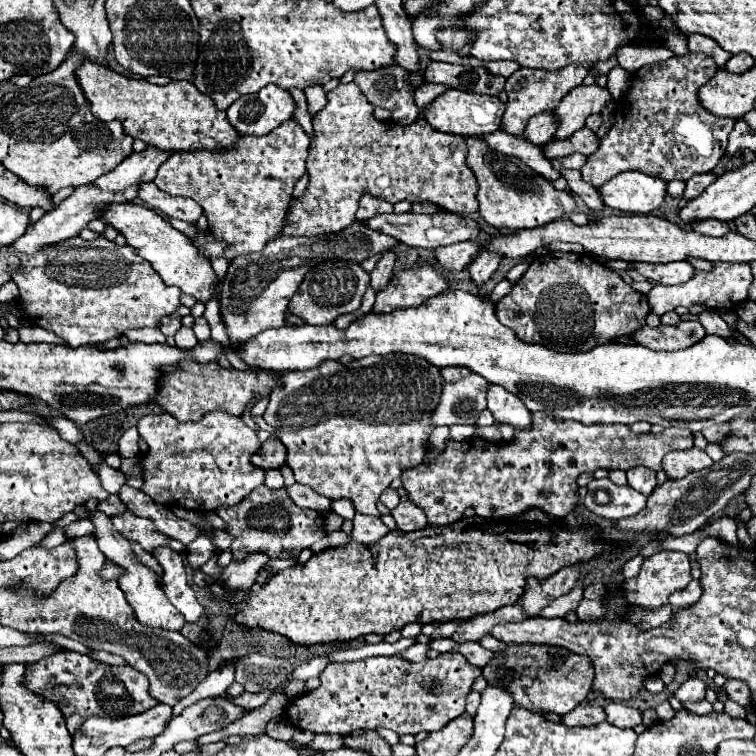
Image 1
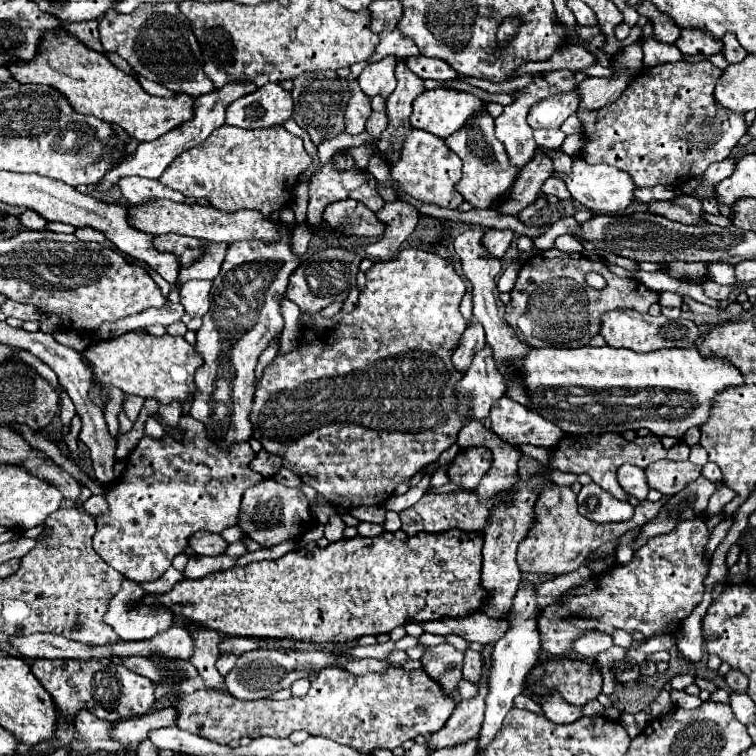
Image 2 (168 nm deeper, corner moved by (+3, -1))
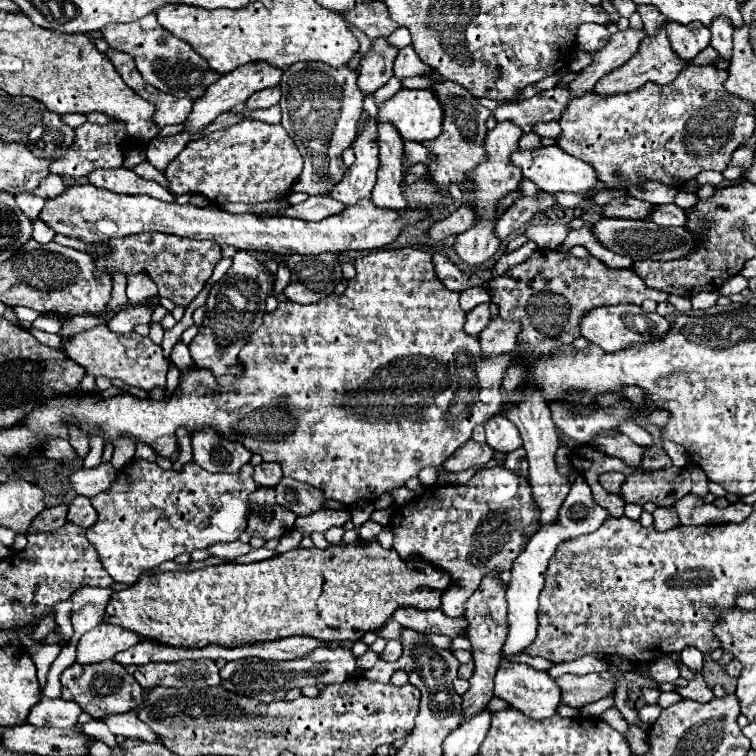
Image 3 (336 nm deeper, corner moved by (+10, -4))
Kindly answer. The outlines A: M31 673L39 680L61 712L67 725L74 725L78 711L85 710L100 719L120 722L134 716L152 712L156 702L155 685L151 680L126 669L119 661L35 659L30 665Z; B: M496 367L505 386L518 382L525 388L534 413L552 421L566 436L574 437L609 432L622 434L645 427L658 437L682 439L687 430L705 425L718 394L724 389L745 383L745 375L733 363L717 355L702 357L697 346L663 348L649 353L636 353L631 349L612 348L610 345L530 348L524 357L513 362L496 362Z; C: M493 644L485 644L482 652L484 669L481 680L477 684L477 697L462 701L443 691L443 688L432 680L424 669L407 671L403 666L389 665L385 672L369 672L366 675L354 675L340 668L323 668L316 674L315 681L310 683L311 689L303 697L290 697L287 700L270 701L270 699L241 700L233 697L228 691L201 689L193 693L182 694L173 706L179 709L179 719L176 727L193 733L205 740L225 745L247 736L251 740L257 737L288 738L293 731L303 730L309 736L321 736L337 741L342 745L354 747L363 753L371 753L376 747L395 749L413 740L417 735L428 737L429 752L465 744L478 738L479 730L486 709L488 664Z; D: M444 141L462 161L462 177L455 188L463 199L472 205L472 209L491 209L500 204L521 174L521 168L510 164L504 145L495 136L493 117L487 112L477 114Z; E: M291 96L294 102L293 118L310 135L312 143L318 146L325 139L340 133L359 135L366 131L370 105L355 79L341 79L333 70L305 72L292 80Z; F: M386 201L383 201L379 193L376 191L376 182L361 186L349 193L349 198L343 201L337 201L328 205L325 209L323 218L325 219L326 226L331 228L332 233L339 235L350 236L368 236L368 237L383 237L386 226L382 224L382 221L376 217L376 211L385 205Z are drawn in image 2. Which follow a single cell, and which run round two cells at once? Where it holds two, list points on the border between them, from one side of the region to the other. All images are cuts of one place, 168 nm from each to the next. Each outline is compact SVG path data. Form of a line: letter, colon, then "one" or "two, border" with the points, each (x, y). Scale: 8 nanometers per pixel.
A: one
B: one
C: two, border (458, 699), (442, 727), (433, 732), (429, 737)
D: one
E: two, border (347, 80), (349, 98), (344, 108), (342, 132)
F: two, border (349, 198), (359, 201), (375, 212)

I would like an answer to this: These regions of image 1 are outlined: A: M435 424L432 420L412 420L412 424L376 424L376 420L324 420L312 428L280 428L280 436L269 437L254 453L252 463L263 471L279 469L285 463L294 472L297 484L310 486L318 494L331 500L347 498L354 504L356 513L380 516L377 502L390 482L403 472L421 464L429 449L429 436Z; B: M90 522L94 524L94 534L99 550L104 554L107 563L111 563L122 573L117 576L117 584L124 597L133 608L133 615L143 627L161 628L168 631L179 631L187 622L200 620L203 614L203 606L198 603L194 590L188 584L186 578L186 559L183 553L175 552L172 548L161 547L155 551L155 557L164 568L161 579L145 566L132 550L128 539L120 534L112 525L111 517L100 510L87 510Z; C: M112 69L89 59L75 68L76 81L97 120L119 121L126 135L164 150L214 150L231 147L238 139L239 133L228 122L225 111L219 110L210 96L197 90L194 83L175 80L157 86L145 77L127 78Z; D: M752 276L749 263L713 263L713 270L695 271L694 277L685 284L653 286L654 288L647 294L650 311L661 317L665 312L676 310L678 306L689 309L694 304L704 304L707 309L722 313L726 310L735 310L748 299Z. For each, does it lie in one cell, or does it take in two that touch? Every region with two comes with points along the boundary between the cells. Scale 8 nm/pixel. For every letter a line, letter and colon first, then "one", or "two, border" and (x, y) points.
A: two, border (275, 437), (279, 439), (286, 449), (285, 462)
B: two, border (161, 579), (160, 587), (165, 596), (186, 621)
C: one
D: one

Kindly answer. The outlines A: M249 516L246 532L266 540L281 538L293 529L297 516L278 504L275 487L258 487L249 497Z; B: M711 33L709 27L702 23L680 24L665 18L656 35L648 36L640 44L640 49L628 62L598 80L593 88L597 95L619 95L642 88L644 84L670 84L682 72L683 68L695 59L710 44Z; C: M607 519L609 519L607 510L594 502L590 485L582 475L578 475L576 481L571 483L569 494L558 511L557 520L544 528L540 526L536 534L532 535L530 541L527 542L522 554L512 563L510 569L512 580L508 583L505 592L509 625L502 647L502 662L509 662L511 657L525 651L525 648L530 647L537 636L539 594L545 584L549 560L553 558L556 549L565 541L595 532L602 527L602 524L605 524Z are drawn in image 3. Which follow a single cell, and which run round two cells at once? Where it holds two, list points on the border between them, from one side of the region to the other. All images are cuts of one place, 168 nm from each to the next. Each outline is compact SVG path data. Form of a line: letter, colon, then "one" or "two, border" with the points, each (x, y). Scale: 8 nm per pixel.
A: one
B: two, border (670, 21), (664, 26), (669, 44), (688, 63)
C: one

